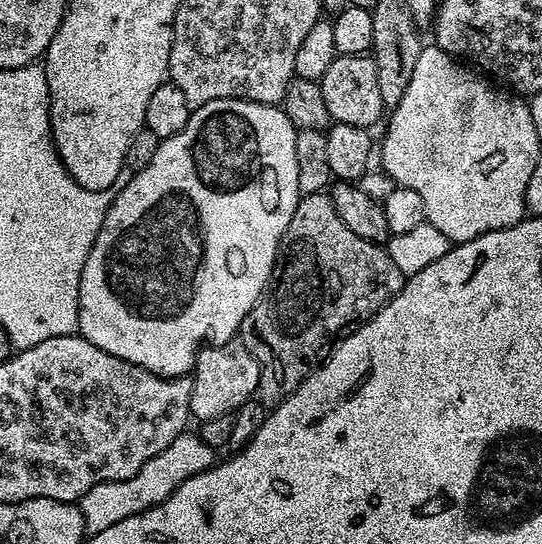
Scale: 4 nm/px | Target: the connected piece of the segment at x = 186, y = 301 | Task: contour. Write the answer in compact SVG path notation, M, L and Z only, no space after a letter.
M220 98L196 107L190 113L183 132L161 139L151 164L136 171L130 177L133 179L113 194L113 202L107 208L103 226L99 228L99 236L95 236L95 244L83 264L77 304L77 329L81 337L95 344L95 348L103 348L103 352L111 352L111 356L119 356L119 360L141 366L160 378L188 375L197 363L197 351L202 346L218 346L231 341L240 331L243 320L249 317L254 304L266 293L269 280L273 277L281 237L283 232L287 232L287 224L291 224L291 216L295 216L295 208L303 197L299 192L299 164L295 157L297 132L280 105L268 106L242 98Z

